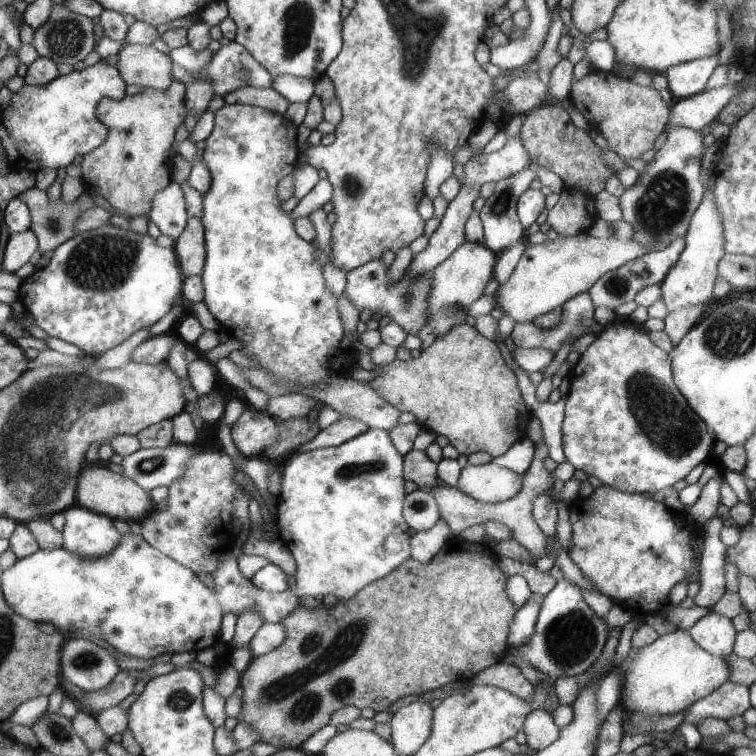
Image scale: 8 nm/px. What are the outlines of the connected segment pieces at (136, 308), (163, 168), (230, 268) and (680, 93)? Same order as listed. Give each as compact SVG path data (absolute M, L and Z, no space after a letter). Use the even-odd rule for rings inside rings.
M102 225L98 228L78 233L72 238L65 240L60 247L54 250L50 262L43 269L34 270L33 274L22 281L18 290L18 298L23 303L25 311L29 312L34 318L34 322L49 336L54 336L64 340L64 342L70 342L74 346L80 348L82 355L98 356L98 354L104 354L107 350L122 344L124 340L130 338L137 330L146 328L146 326L152 326L156 324L162 316L168 313L168 310L172 308L172 302L175 302L174 298L179 294L182 295L182 273L181 263L178 260L176 250L174 246L171 248L163 248L158 246L155 242L155 238L146 233L141 235L129 231L125 227L114 227L110 225Z
M173 80L164 90L146 89L119 101L108 97L101 100L98 118L109 128L109 136L100 147L83 156L81 176L87 187L95 187L106 198L116 214L120 212L125 217L149 214L157 192L169 186L168 150L174 142L176 128L188 114L184 92L185 84Z
M226 103L215 112L215 127L212 129L211 135L205 138L205 141L206 147L202 161L209 168L211 183L210 188L203 194L203 213L201 216L201 221L205 228L206 249L205 265L201 274L205 283L204 304L220 324L220 328L226 330L230 336L243 344L239 350L244 352L248 358L254 358L258 362L258 367L272 373L276 379L285 379L290 383L310 389L328 381L338 382L338 377L346 378L346 372L356 364L357 360L351 349L343 349L340 345L346 332L336 305L338 298L326 288L324 267L318 262L316 250L310 245L309 241L305 241L297 232L293 217L280 206L280 200L276 198L278 182L284 176L294 172L294 164L296 164L299 157L296 126L291 120L286 120L284 115L270 109L264 110L262 107L240 103Z
M714 53L703 59L674 65L664 72L674 101L702 93L708 78L717 67L717 59L718 54Z

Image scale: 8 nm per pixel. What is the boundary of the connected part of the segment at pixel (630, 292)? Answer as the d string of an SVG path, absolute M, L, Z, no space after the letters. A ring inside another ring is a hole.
M679 237L674 239L664 250L644 253L642 256L636 257L634 260L629 260L619 266L617 269L608 271L603 274L587 291L592 299L595 308L604 307L610 310L615 310L618 306L635 300L635 294L640 292L640 289L650 285L661 284L666 278L668 271L673 264L679 259L680 253L684 250L685 239Z

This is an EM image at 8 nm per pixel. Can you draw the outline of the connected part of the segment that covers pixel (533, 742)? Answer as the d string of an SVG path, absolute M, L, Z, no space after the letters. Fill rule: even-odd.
M540 709L527 717L523 730L527 736L528 746L537 752L550 746L559 737L561 731L554 722L553 716L548 711Z

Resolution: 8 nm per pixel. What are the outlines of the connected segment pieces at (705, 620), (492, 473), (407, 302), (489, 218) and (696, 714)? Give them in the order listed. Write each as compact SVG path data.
M710 612L688 630L706 652L717 657L732 653L737 630L727 616Z
M467 463L461 469L456 487L461 490L467 497L483 503L501 503L516 496L524 486L525 473L514 472L513 470L501 467L496 463L487 463L483 465L472 465Z
M382 259L371 260L370 262L352 269L346 273L347 283L343 294L348 300L355 304L360 310L369 308L373 312L381 308L382 316L388 314L392 321L396 321L407 334L417 334L427 325L429 311L427 298L429 297L429 276L423 275L412 281L406 274L393 286L388 284L388 269Z
M524 169L522 172L511 177L499 180L495 183L494 192L485 199L485 204L481 210L476 212L483 224L484 238L482 243L486 245L492 252L500 254L503 250L511 247L518 239L525 235L533 235L539 230L539 226L535 221L525 228L517 213L518 197L524 192L530 183L537 177L536 171L532 169Z
M726 681L690 706L689 714L685 716L683 722L690 722L697 728L697 724L705 718L712 717L726 721L731 716L743 715L750 706L749 687Z

